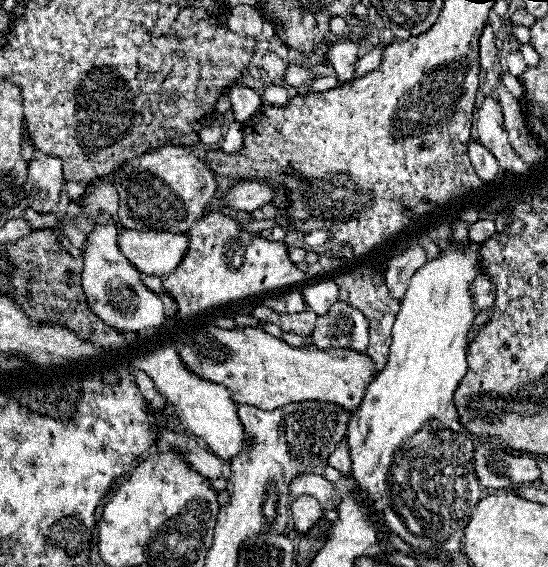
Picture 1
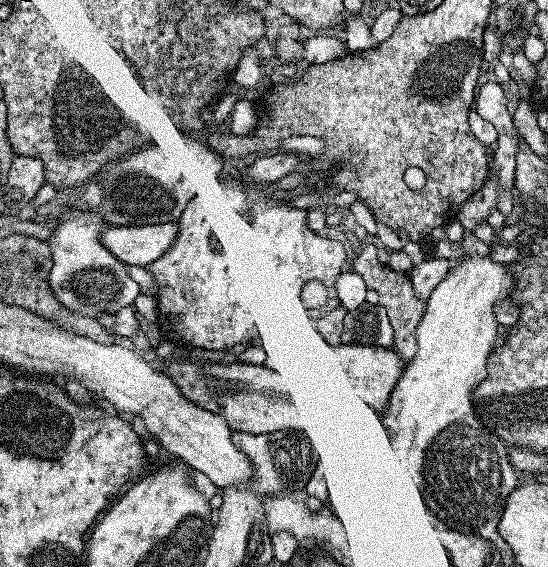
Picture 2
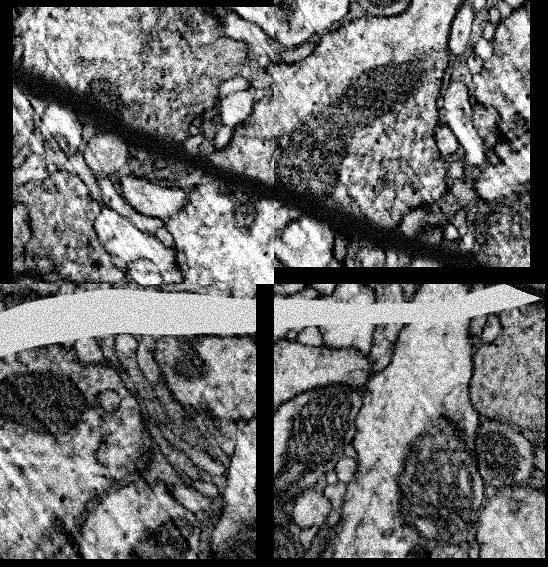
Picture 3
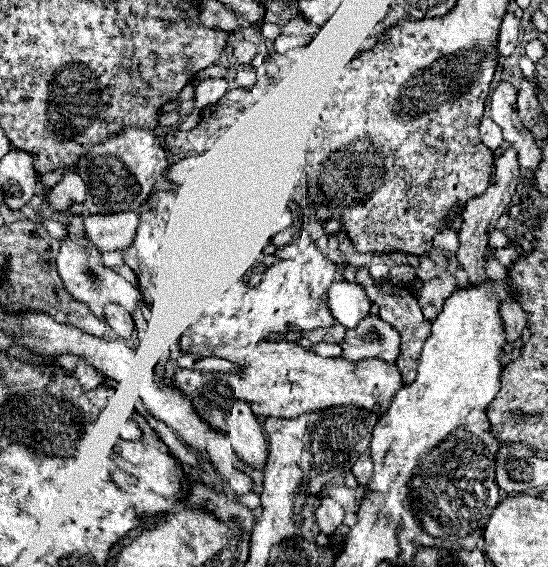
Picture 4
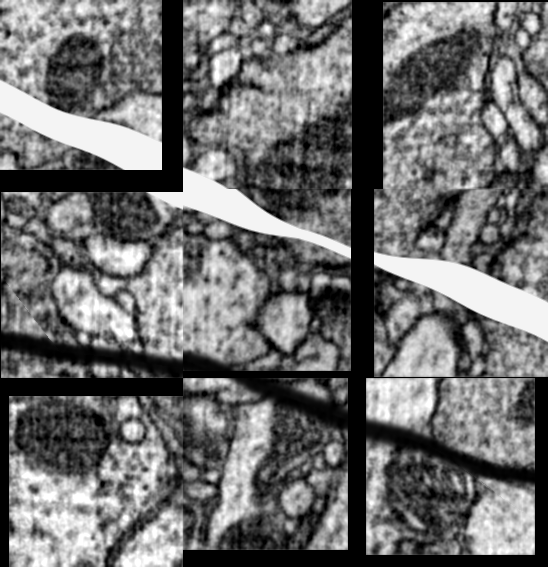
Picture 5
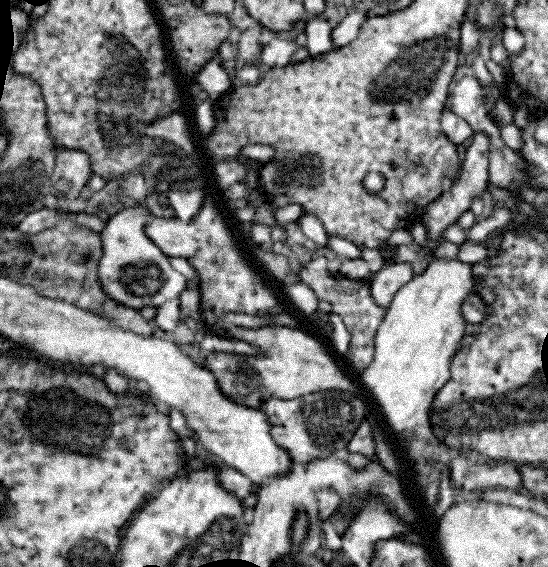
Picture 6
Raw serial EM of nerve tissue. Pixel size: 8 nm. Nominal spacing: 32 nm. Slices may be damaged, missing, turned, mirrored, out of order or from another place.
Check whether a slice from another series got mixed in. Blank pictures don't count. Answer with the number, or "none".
none

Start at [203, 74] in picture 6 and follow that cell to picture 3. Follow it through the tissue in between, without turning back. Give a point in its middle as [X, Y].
[237, 107]

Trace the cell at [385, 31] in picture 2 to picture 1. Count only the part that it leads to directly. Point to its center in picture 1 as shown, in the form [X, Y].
[368, 64]

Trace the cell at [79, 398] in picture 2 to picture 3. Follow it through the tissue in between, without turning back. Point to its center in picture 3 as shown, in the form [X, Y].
[87, 349]

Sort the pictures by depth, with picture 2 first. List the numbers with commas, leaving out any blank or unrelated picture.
2, 6, 1, 4, 5, 3

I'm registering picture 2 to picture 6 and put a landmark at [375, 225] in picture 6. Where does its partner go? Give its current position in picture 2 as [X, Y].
[418, 219]

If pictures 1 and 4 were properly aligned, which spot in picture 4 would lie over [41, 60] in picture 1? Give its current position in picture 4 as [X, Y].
[11, 54]

